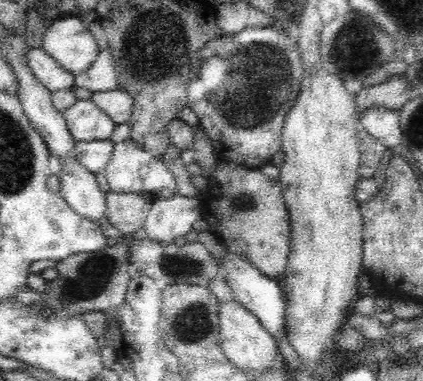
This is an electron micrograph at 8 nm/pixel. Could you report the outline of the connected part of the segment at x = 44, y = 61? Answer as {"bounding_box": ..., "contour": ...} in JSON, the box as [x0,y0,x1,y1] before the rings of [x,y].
{"bounding_box":[27,47,74,93],"contour":[[[42,47],[29,48],[27,59],[34,76],[51,93],[74,85],[74,74],[59,65]]]}

